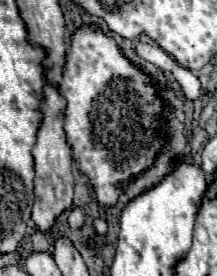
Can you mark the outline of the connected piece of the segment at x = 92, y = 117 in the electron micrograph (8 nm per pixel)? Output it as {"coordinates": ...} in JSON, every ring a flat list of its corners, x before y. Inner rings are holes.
{"coordinates":[[82,26,70,40,60,92,68,100,66,136,74,148,74,158,80,170,90,178,98,202,102,206,114,206,122,192,120,184,150,168,162,146,158,130,162,126,160,112,164,104,156,96,158,86,152,86,150,76,128,62,110,36,96,26],[140,108,148,110,152,126,142,126]]}

